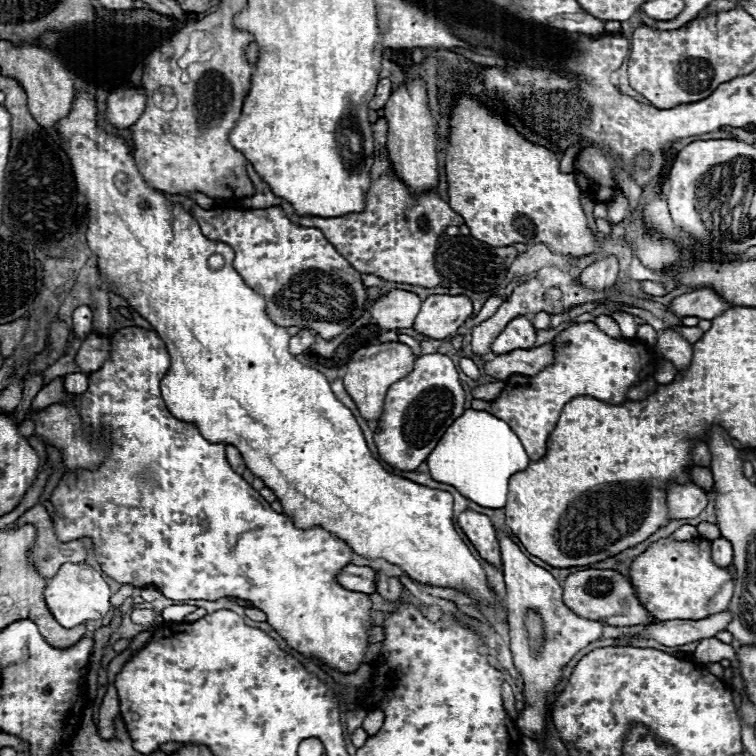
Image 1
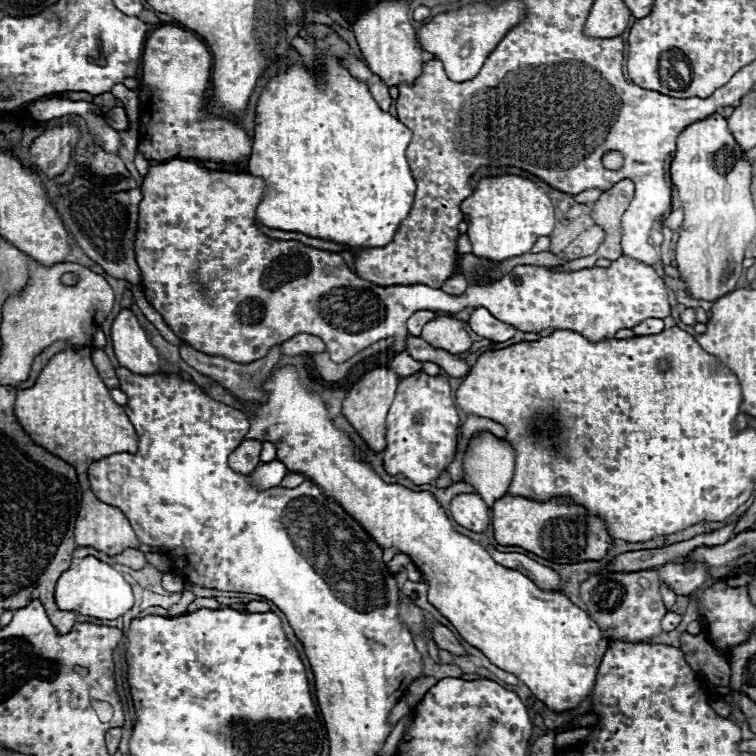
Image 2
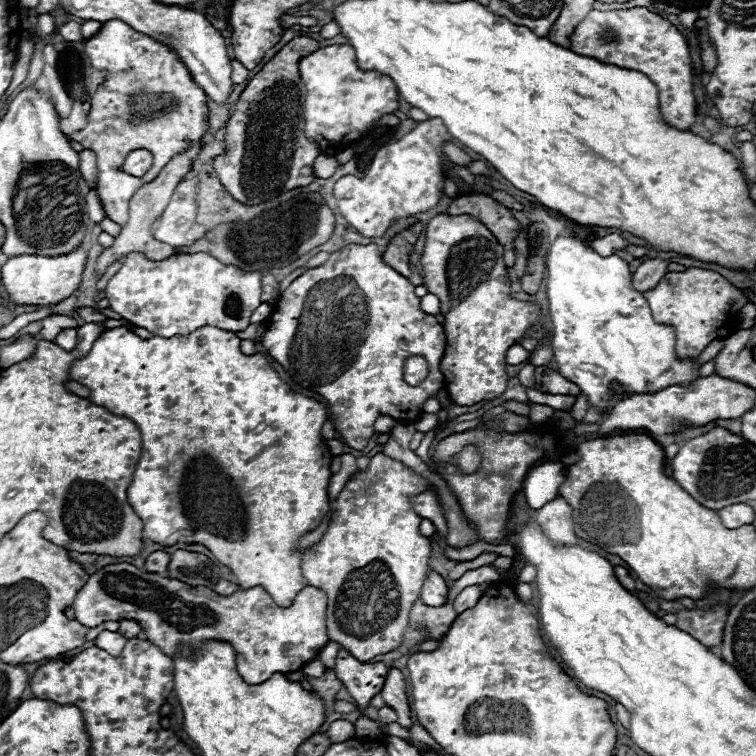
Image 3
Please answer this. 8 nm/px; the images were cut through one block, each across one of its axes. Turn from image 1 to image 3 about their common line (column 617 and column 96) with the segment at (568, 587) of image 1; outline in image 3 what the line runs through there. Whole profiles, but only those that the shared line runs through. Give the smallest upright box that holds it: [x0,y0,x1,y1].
[72,562,328,684]

